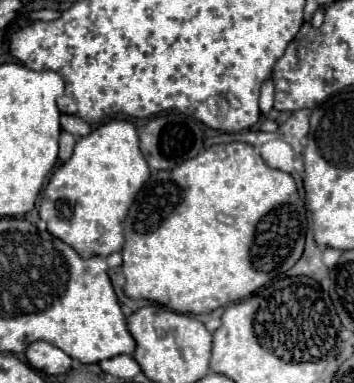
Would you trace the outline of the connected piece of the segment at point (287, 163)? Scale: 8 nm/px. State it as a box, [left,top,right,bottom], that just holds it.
[257,140,295,172]

